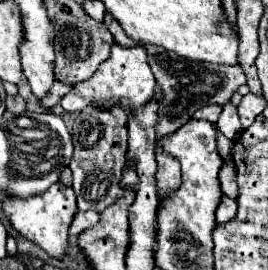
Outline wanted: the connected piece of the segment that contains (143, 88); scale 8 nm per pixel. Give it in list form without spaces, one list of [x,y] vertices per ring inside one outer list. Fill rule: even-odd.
[[[113,44],[111,46],[111,56],[105,62],[99,64],[97,72],[87,82],[81,82],[79,86],[71,88],[71,92],[63,96],[61,106],[67,112],[79,112],[79,110],[83,110],[83,106],[89,106],[89,104],[109,106],[111,102],[119,102],[125,108],[133,108],[133,106],[147,104],[153,98],[155,90],[157,90],[157,82],[155,82],[153,72],[147,64],[145,48],[143,46],[123,48],[119,44]]]

